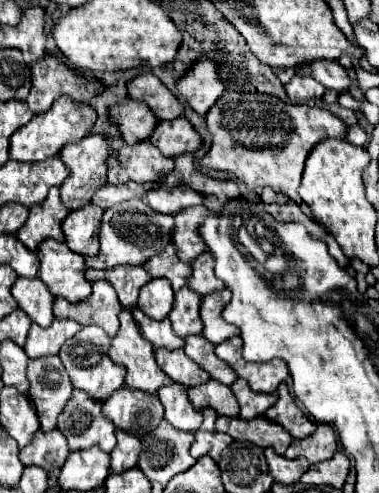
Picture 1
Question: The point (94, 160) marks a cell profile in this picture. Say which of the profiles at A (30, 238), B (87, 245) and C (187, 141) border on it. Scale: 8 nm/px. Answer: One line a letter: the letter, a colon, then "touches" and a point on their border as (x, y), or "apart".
A: touches (61, 200)
B: touches (79, 207)
C: apart

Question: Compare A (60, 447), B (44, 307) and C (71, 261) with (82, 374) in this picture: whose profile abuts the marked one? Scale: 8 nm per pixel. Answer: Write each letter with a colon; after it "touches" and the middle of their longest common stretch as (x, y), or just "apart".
A: apart
B: apart
C: apart

